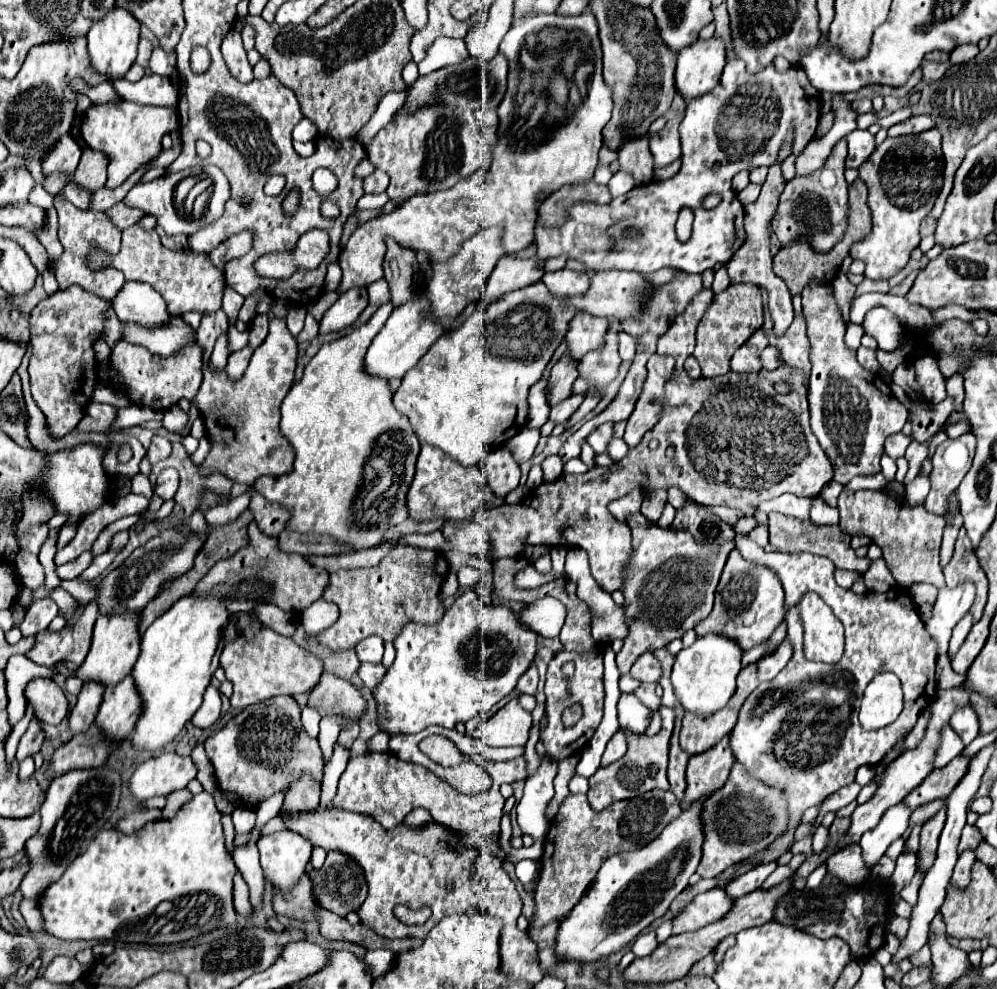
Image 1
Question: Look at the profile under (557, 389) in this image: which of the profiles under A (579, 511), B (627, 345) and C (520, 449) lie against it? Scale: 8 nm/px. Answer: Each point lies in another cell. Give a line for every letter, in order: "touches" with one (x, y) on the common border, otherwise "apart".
A: apart
B: apart
C: apart

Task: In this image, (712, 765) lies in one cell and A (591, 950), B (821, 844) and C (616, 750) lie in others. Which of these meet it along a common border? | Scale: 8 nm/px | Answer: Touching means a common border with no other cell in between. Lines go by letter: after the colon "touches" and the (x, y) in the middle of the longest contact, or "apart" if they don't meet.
A: touches (690, 803)
B: apart
C: apart

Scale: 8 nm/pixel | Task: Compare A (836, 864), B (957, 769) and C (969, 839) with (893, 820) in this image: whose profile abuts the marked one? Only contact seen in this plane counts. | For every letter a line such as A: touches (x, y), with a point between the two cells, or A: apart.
A: touches (863, 858)
B: touches (908, 805)
C: apart

